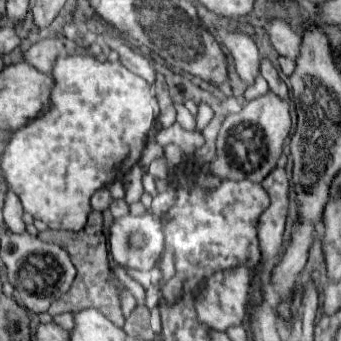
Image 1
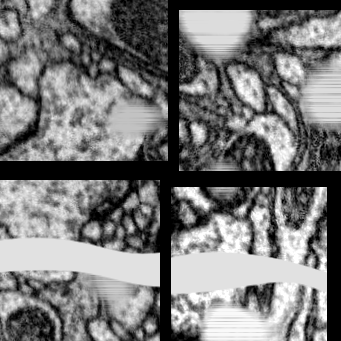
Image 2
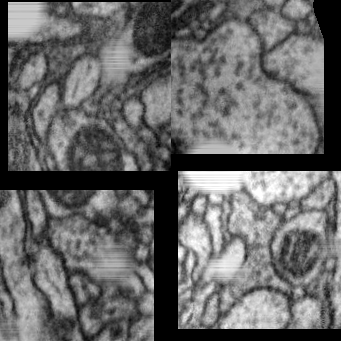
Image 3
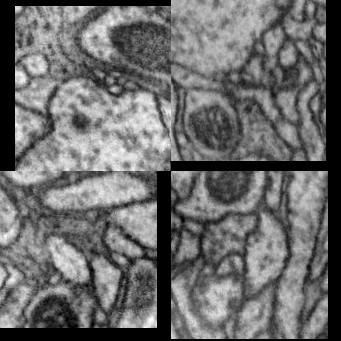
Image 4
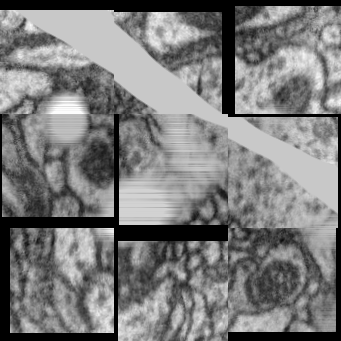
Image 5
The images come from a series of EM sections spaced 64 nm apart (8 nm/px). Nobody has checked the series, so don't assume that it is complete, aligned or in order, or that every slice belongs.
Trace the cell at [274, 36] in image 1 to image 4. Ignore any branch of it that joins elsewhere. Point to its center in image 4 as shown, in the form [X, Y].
[115, 241]

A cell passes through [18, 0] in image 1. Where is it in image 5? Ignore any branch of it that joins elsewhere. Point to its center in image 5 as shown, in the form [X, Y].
[332, 33]

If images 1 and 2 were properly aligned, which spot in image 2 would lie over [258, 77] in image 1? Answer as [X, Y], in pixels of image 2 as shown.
[261, 93]

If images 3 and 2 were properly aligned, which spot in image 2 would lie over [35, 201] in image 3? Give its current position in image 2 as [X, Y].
[258, 207]

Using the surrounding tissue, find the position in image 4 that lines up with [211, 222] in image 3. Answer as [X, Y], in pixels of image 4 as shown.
[290, 75]

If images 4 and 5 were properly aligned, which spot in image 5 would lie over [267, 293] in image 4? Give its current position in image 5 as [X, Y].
[72, 304]

